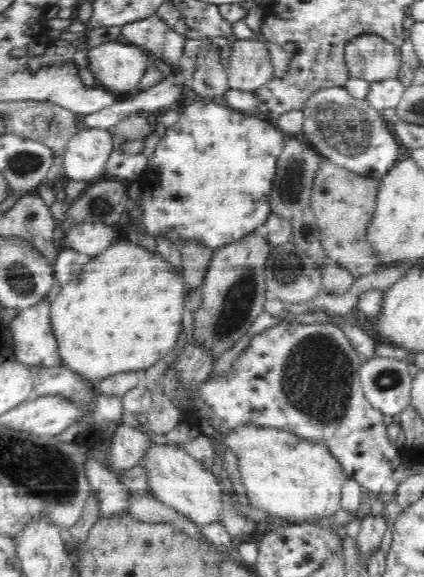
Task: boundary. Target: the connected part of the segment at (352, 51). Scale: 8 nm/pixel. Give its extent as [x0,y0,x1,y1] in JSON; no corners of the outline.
[343,34,401,83]

